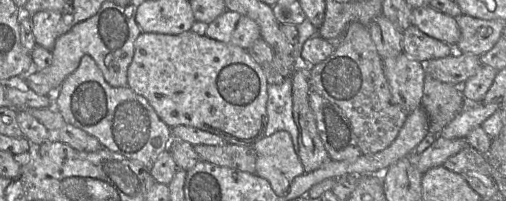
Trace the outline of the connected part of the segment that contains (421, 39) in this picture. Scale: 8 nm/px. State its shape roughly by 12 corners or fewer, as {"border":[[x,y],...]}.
{"border":[[413,25],[403,31],[402,52],[416,61],[444,58],[452,46]]}

